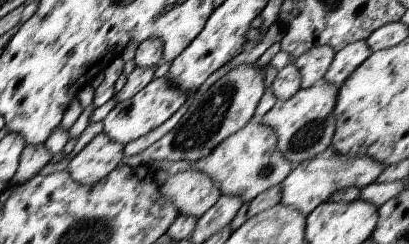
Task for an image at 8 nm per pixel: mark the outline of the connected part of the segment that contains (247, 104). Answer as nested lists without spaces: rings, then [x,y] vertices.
[[[256,63],[239,65],[223,75],[203,93],[197,95],[179,123],[153,143],[151,147],[140,154],[123,157],[122,164],[128,167],[138,167],[144,164],[154,164],[155,161],[201,161],[207,157],[219,143],[241,131],[255,114],[261,98],[265,92],[265,73]]]

